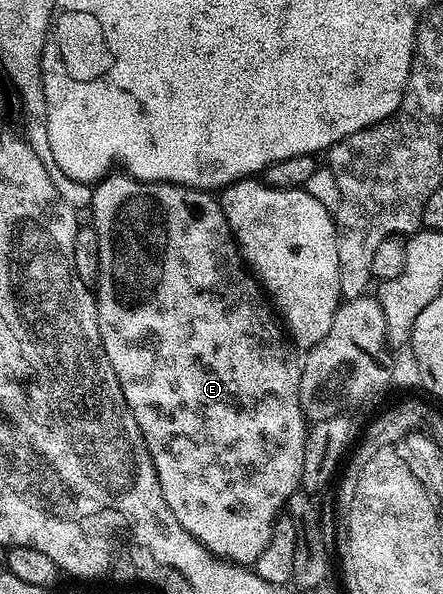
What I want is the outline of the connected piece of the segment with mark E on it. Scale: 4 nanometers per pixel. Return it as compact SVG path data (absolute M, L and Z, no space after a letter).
M125 174L114 175L107 175L93 185L94 197L90 200L90 208L94 211L92 225L99 238L100 266L96 299L104 354L108 354L112 370L116 370L116 378L136 418L136 426L140 426L140 434L144 434L144 442L156 466L164 502L168 502L168 510L172 510L176 522L180 522L188 534L192 534L215 555L235 562L252 562L264 552L274 522L285 509L286 499L299 491L302 483L308 421L298 401L298 383L302 377L299 357L294 357L295 349L288 343L287 333L275 309L268 303L262 285L248 271L238 241L230 233L222 213L221 203L215 197L213 200L209 191L185 188L183 184L154 184L151 180L135 180Z

